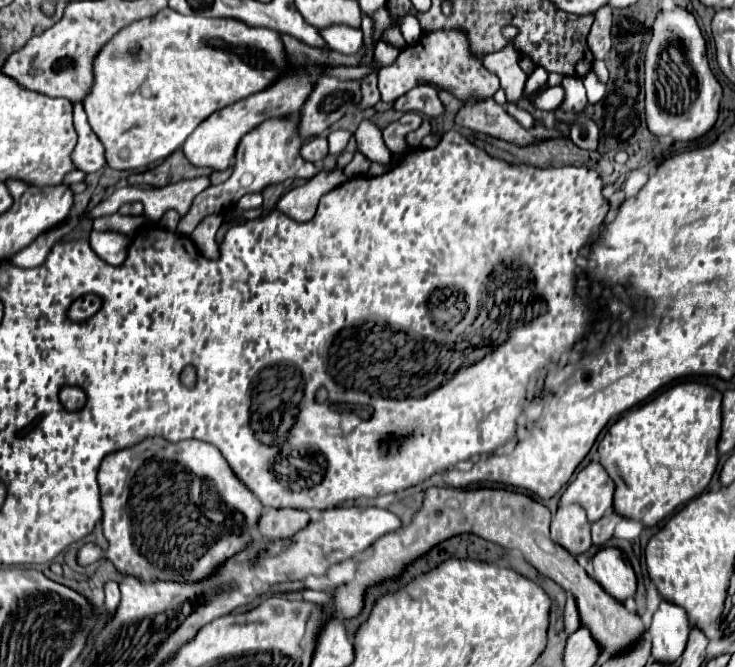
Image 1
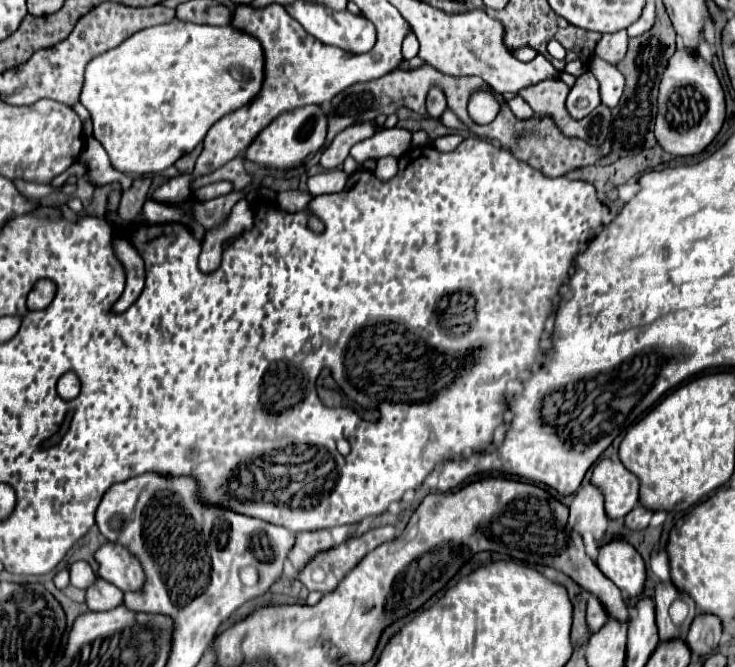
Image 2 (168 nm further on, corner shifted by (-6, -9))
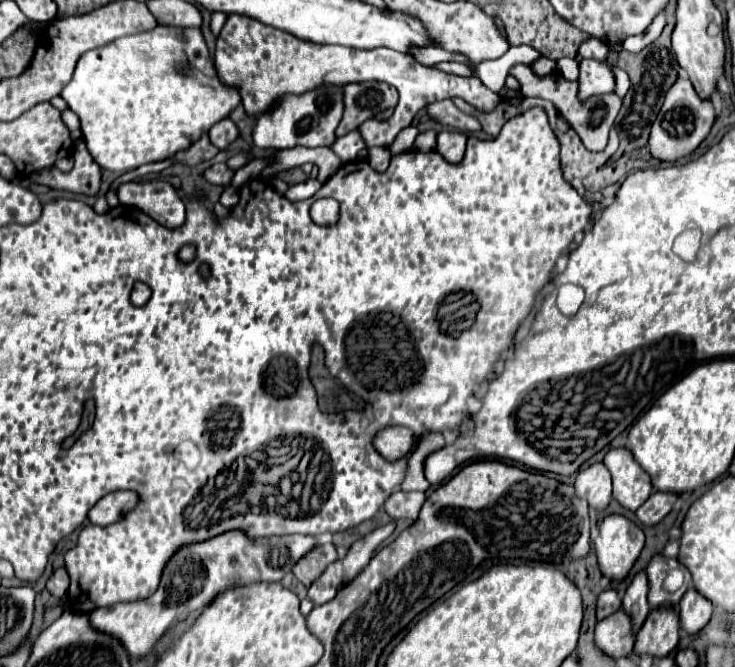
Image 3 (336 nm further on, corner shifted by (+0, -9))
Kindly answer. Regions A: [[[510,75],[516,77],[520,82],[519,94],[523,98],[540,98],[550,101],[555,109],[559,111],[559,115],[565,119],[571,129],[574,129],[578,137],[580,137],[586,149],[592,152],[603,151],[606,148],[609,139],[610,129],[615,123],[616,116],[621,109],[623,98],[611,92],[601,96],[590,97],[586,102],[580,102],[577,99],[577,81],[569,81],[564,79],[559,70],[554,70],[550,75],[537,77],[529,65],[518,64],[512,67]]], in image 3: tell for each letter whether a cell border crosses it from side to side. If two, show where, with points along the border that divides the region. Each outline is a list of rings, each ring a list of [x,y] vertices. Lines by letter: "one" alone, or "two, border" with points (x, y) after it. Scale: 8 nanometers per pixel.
A: one

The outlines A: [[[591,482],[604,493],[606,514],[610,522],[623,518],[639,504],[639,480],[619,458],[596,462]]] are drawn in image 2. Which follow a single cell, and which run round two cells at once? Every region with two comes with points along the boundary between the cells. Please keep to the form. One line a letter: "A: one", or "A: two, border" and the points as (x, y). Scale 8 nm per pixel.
A: one

